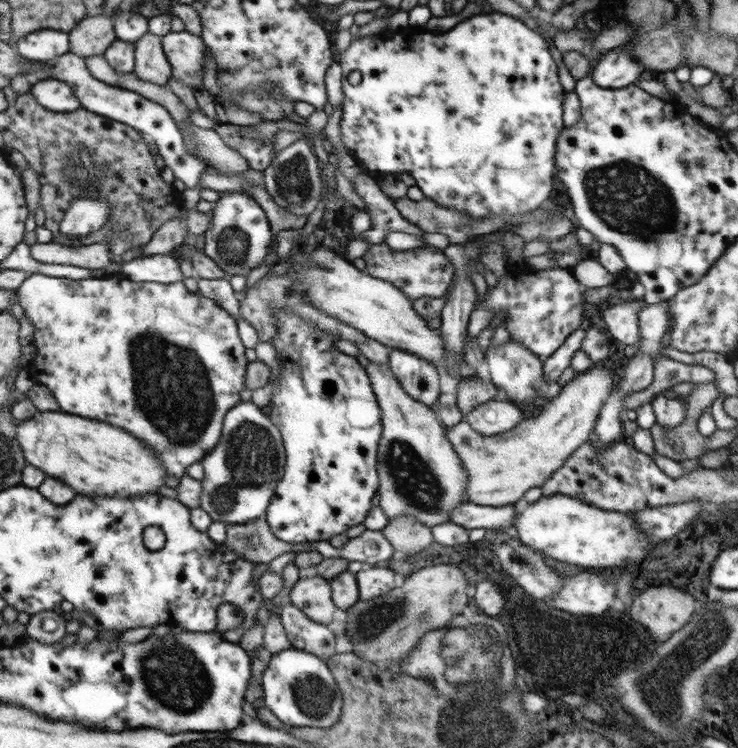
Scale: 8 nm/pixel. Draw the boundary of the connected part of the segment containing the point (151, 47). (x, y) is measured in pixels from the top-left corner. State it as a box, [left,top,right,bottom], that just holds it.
[135,32,172,85]

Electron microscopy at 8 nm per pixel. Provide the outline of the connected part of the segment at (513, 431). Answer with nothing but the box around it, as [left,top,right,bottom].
[449,363,616,506]

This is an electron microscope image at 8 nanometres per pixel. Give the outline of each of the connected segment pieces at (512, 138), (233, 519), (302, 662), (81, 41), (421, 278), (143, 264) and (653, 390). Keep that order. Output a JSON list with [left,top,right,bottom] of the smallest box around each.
[[336,13,566,219],[200,400,286,524],[261,647,342,729],[71,16,118,58],[359,243,455,301],[122,254,184,284],[622,356,716,409]]

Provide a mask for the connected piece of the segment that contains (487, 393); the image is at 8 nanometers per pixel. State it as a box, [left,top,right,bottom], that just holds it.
[456,376,496,416]

